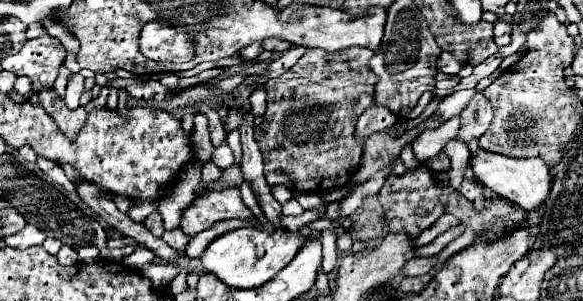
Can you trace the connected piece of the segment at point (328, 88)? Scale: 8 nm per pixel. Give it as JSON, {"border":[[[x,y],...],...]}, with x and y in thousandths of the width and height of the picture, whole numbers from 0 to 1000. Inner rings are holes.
{"border":[[[599,156],[599,163],[588,163],[588,169],[575,169],[575,176],[564,176],[564,169],[551,169],[551,163],[533,163],[523,189],[516,189],[496,236],[489,236],[482,256],[472,256],[472,262],[461,262],[458,269],[458,282],[455,282],[455,302],[458,302],[458,336],[461,336],[461,362],[458,362],[458,375],[465,375],[465,395],[458,389],[458,375],[455,375],[455,389],[451,389],[451,402],[448,402],[448,415],[444,422],[437,422],[437,462],[441,462],[441,475],[444,475],[444,488],[448,488],[448,502],[451,502],[451,522],[455,522],[455,588],[458,588],[458,608],[468,621],[468,615],[489,615],[492,628],[499,628],[499,635],[523,635],[523,641],[561,641],[561,635],[568,635],[568,628],[578,628],[578,621],[592,621],[595,608],[599,608],[599,595],[602,595],[602,568],[609,568],[612,555],[616,555],[616,528],[619,528],[619,488],[564,488],[568,502],[564,502],[564,528],[557,528],[557,488],[554,488],[554,468],[568,468],[568,462],[581,462],[581,455],[588,455],[588,462],[605,462],[605,429],[609,429],[609,409],[612,409],[612,395],[616,395],[616,382],[630,362],[630,355],[636,355],[636,342],[640,342],[640,289],[643,289],[643,276],[647,276],[647,249],[633,229],[633,196],[640,189],[640,169],[636,163],[626,163],[626,156]],[[489,309],[513,309],[513,316],[506,316],[503,329],[496,329],[496,336],[485,336],[485,355],[482,355],[482,369],[485,369],[485,402],[472,402],[468,395],[468,369],[475,369],[475,362],[465,362],[465,329],[472,336],[475,329],[475,316],[489,316]]]}

